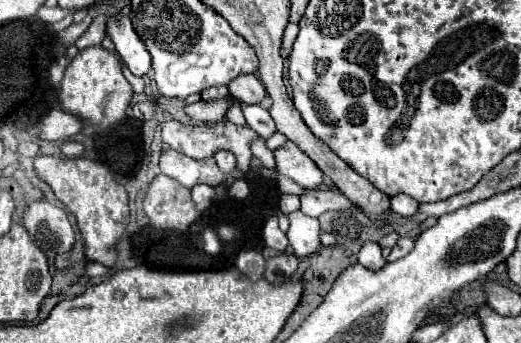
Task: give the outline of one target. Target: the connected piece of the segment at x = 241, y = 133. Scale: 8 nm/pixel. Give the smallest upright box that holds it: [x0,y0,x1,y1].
[163,120,287,174]

